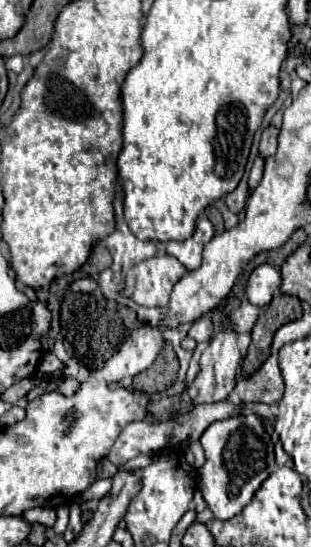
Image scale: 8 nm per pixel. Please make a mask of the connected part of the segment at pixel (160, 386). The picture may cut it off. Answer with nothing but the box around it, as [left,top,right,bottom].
[132,346,178,394]

